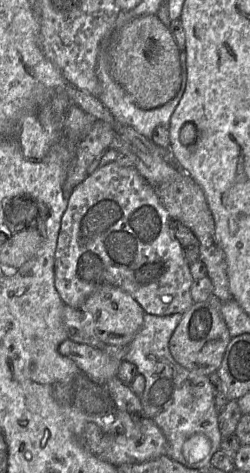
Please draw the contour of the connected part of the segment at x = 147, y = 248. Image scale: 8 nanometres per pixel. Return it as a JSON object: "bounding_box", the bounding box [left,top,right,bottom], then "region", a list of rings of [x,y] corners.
{"bounding_box":[55,162,194,315],"region":[[[110,162],[90,173],[71,192],[57,239],[55,287],[64,305],[81,310],[83,315],[82,306],[88,296],[97,286],[108,284],[130,294],[147,314],[183,314],[194,303],[190,292],[194,279],[180,243],[170,232],[169,220],[170,216],[161,204],[155,187],[135,167],[121,167]]]}

